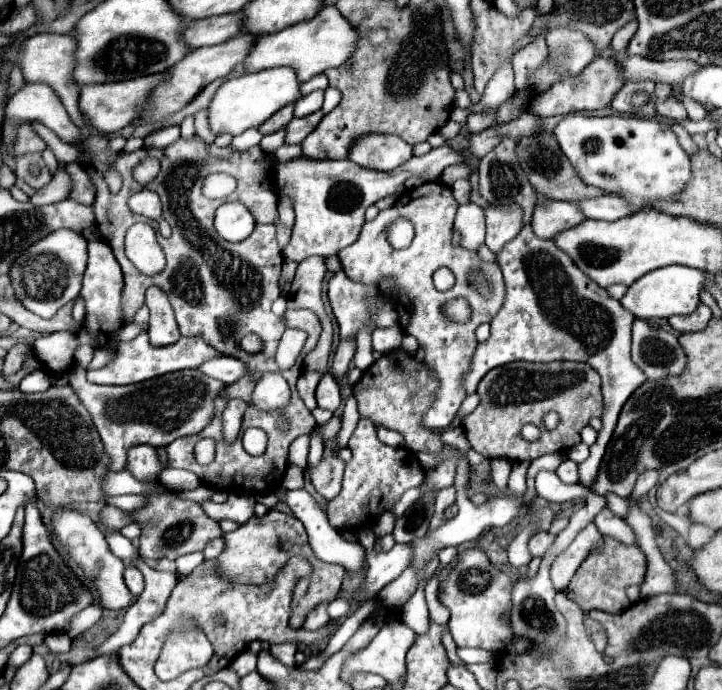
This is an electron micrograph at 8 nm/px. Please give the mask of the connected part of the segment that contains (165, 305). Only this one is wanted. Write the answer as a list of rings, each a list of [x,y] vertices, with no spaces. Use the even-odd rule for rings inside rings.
[[[150,286],[146,290],[146,306],[150,308],[148,334],[154,346],[168,346],[180,340],[178,324],[174,320],[174,310],[170,308],[170,300],[160,292],[158,286]]]

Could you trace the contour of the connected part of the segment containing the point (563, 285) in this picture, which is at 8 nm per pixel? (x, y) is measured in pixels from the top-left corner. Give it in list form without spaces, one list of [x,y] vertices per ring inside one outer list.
[[[531,226],[506,242],[496,254],[506,280],[506,302],[492,320],[490,338],[476,346],[470,370],[462,378],[466,394],[474,394],[486,372],[508,362],[549,363],[554,360],[586,362],[602,378],[602,430],[590,446],[590,456],[578,466],[580,484],[590,488],[600,470],[606,444],[616,428],[618,414],[628,396],[646,380],[644,372],[630,360],[630,328],[634,316],[622,304],[608,296],[604,288],[592,282],[552,240],[539,239]]]

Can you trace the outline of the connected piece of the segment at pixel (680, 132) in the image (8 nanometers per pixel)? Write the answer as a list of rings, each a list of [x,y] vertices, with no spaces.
[[[672,124],[672,128],[674,128],[676,136],[678,136],[680,146],[682,146],[690,156],[694,156],[694,152],[698,152],[698,146],[696,146],[696,142],[692,140],[692,136],[690,136],[690,134],[680,126],[680,124]]]

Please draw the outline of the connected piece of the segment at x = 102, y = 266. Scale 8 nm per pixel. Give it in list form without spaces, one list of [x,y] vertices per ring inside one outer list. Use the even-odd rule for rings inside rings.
[[[104,240],[88,242],[88,266],[82,278],[80,296],[86,302],[86,324],[124,324],[122,322],[122,284],[124,276],[110,246]]]

